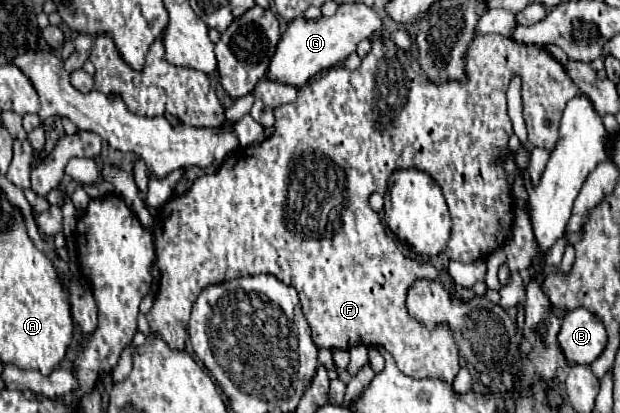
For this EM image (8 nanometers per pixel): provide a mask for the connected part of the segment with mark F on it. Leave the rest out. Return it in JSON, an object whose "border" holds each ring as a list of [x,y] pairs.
{"border":[[[477,35],[469,47],[469,61],[467,61],[467,81],[465,83],[457,83],[457,81],[449,81],[443,85],[435,85],[429,83],[425,79],[425,75],[421,73],[417,59],[409,53],[399,49],[393,41],[389,39],[375,39],[373,41],[373,49],[371,53],[363,59],[361,67],[355,71],[349,71],[345,67],[333,67],[329,71],[325,71],[323,75],[319,75],[319,79],[311,79],[307,81],[301,89],[299,95],[293,103],[285,103],[281,107],[275,109],[275,133],[265,139],[259,145],[251,145],[251,147],[239,147],[235,153],[231,153],[225,163],[221,165],[221,169],[213,175],[205,175],[195,179],[195,183],[191,185],[191,189],[185,195],[175,195],[169,199],[167,205],[163,205],[157,211],[157,221],[153,223],[153,239],[155,239],[155,255],[157,255],[157,267],[161,271],[161,283],[159,283],[159,293],[153,301],[153,307],[147,315],[147,321],[151,325],[153,333],[159,333],[167,345],[175,351],[183,351],[185,349],[185,339],[187,339],[187,323],[189,323],[189,313],[191,307],[197,299],[197,295],[213,285],[213,283],[223,283],[223,281],[231,281],[235,277],[247,277],[247,275],[263,275],[263,273],[271,273],[277,279],[281,279],[287,285],[293,285],[301,297],[301,309],[303,315],[311,327],[311,335],[313,341],[319,349],[349,349],[361,343],[363,345],[383,345],[395,365],[399,367],[401,373],[413,377],[413,379],[421,379],[421,377],[439,377],[445,381],[453,381],[461,369],[459,365],[459,351],[457,351],[457,343],[453,339],[453,333],[449,331],[449,327],[445,327],[443,323],[439,327],[425,327],[423,323],[419,323],[417,319],[413,319],[405,307],[405,295],[409,291],[409,287],[417,281],[417,279],[437,279],[439,281],[439,273],[435,267],[429,267],[429,261],[421,261],[421,259],[405,259],[403,253],[399,251],[397,243],[385,233],[385,227],[379,221],[379,215],[373,215],[373,211],[369,209],[369,195],[375,191],[387,191],[387,183],[389,177],[399,171],[399,169],[419,169],[429,173],[439,187],[443,189],[443,195],[447,199],[449,211],[451,211],[451,221],[453,221],[453,231],[451,231],[451,239],[449,239],[449,247],[447,247],[447,255],[451,259],[457,259],[461,263],[473,263],[479,259],[485,259],[491,251],[499,249],[505,245],[505,241],[511,237],[511,229],[513,229],[513,221],[515,221],[515,213],[513,213],[513,191],[511,185],[507,181],[507,173],[503,169],[507,155],[507,141],[511,137],[511,119],[507,115],[507,87],[511,83],[511,79],[517,75],[521,79],[521,99],[523,99],[523,117],[525,117],[525,125],[527,125],[527,133],[529,133],[529,141],[533,147],[541,147],[551,151],[557,143],[557,133],[559,133],[559,119],[563,113],[563,107],[569,99],[573,99],[573,95],[581,95],[581,89],[577,93],[577,85],[573,83],[573,79],[569,77],[567,69],[545,49],[545,47],[537,47],[537,45],[525,45],[525,43],[517,43],[509,37],[503,35]]]}

